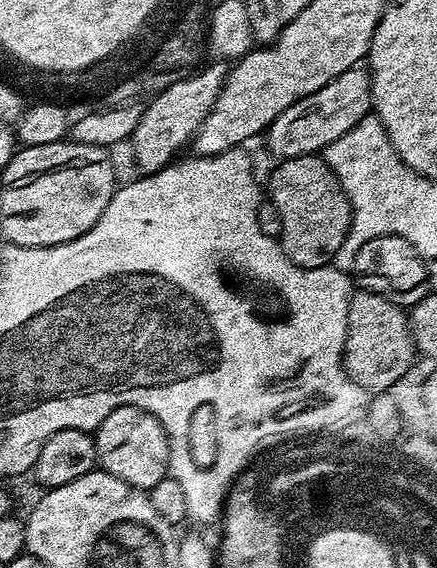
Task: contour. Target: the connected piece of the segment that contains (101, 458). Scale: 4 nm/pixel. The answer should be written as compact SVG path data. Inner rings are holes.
M121 406L116 408L98 426L94 434L94 443L98 453L98 466L106 473L124 480L129 486L135 486L137 490L150 491L153 486L160 484L160 480L167 477L170 469L170 440L166 438L166 429L148 412L144 412L135 406Z

